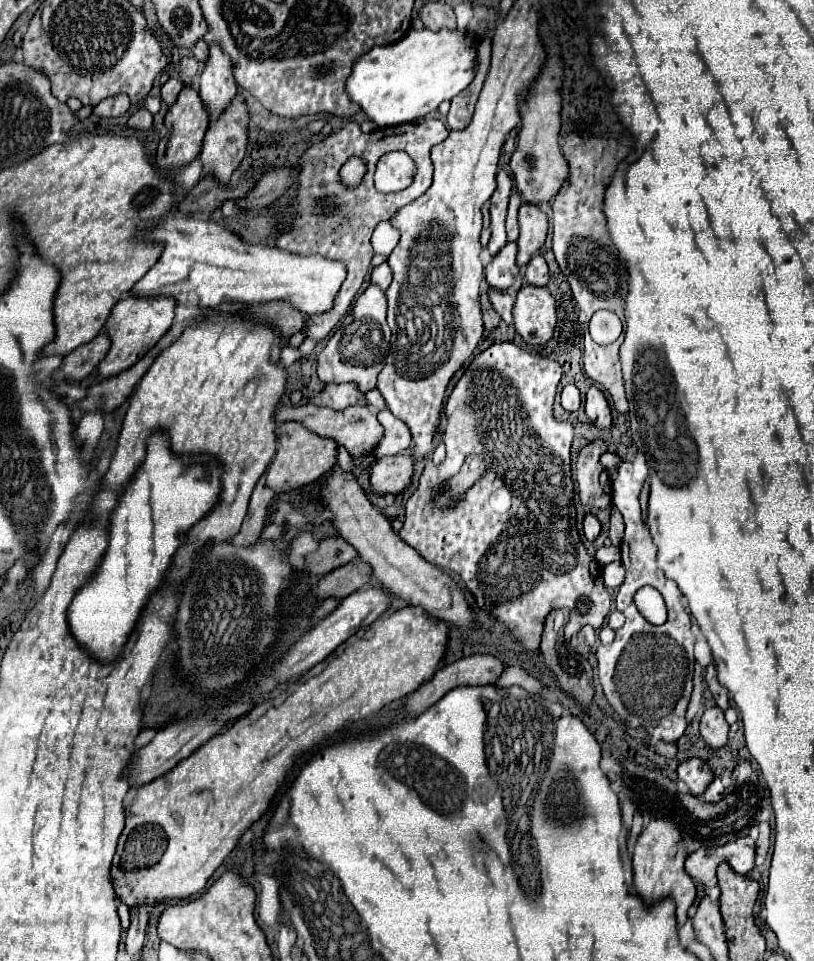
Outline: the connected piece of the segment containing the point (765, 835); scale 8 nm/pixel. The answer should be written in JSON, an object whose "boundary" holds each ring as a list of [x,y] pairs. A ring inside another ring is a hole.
{"boundary":[[[760,823],[758,829],[760,829],[760,835],[756,839],[756,855],[758,857],[766,857],[768,847],[770,847],[770,825],[768,823]]]}

